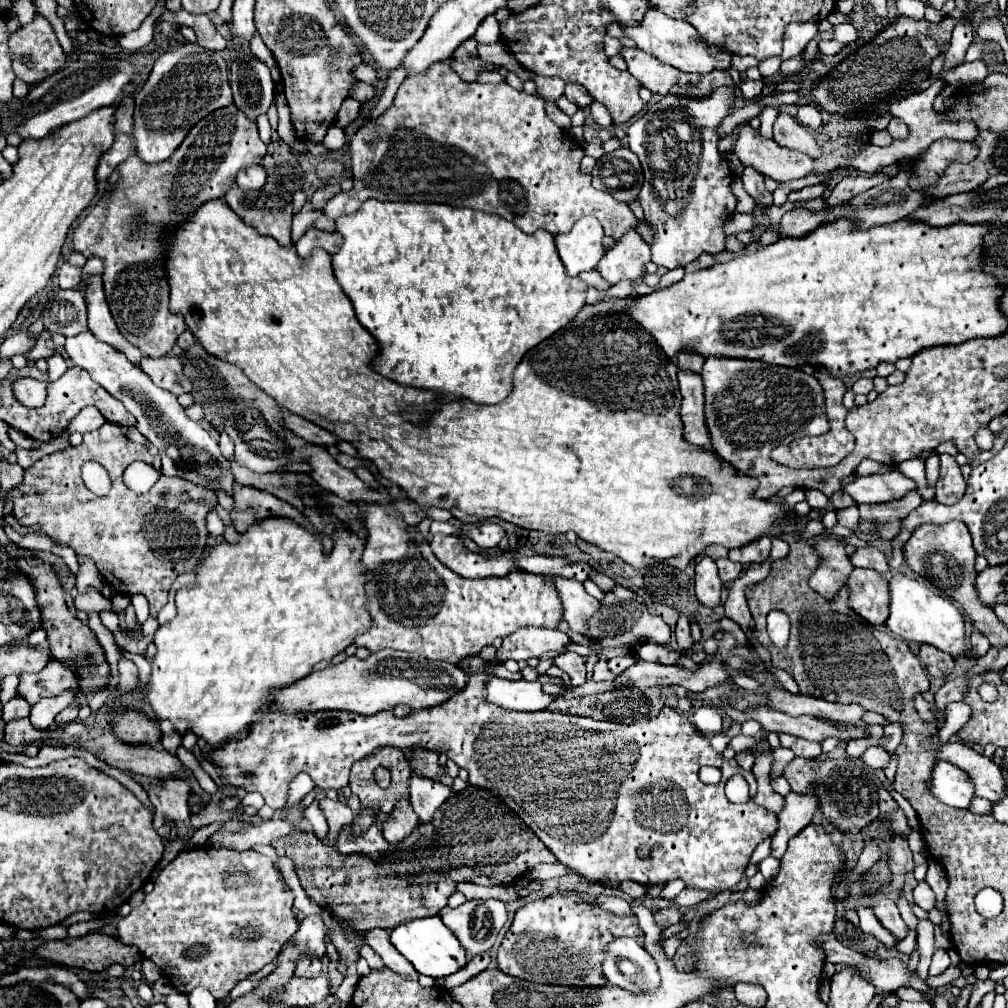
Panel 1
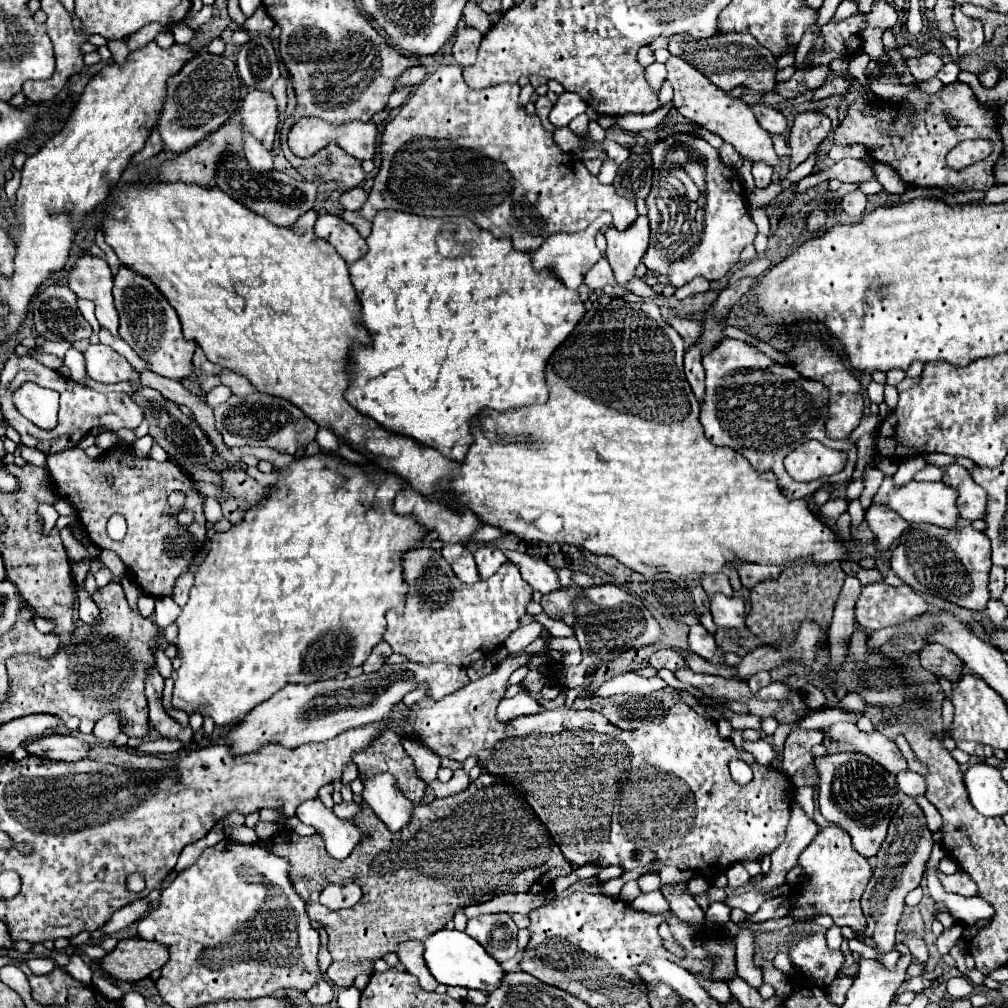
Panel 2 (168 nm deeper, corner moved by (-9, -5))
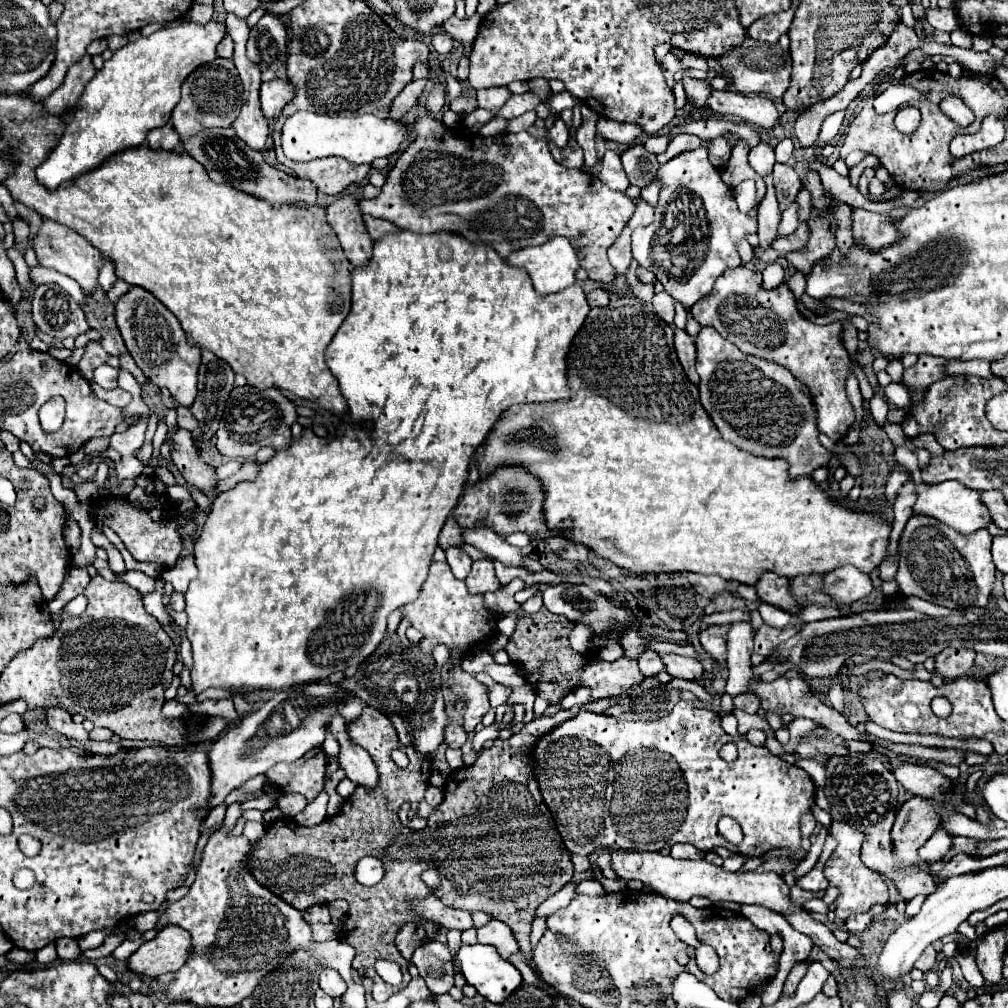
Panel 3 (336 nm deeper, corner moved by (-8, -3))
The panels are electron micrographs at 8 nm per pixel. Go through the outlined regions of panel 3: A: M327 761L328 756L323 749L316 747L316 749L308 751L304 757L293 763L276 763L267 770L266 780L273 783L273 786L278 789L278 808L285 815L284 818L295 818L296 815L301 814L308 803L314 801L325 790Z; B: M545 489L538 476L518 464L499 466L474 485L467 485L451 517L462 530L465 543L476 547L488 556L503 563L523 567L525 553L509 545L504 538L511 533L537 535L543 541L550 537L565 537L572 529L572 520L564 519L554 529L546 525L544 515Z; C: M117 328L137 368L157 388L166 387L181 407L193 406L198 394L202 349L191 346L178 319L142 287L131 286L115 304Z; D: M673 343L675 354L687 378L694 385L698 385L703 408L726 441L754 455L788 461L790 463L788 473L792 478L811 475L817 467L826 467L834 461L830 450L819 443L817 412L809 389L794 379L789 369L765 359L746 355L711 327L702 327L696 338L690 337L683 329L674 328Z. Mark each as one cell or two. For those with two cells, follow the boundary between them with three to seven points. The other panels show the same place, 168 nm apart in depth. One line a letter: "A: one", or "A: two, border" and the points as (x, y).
A: two, border (278, 792), (296, 792), (308, 802)
B: two, border (462, 530), (482, 525), (503, 538)
C: one
D: two, border (695, 338), (695, 370), (699, 377), (698, 384)

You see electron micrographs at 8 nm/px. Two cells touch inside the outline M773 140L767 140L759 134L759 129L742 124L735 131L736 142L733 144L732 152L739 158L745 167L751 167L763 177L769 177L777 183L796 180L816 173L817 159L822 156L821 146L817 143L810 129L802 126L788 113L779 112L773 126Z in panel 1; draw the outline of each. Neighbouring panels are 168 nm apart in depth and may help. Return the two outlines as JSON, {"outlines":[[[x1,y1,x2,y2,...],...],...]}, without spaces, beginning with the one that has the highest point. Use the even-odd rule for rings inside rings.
{"outlines":[[[779,112,777,120,773,126,773,140,791,150,804,152,813,159,819,159,822,156,821,146,817,143,815,136,810,129,802,126,796,119,793,119,788,113]],[[742,124,735,131,736,142,733,144,732,152,739,158,743,166,755,169,763,177,768,176,777,183,800,179,808,174,816,173,816,159,804,152,779,146,775,140,767,140,759,133,759,129,752,128,748,124]]]}

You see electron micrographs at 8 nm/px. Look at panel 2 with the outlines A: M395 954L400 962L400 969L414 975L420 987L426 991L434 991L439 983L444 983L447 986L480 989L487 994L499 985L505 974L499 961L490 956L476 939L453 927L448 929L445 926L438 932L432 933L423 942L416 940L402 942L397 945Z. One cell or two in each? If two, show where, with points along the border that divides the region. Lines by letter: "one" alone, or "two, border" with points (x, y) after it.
A: two, border (422, 942), (423, 963), (430, 975), (438, 983)

